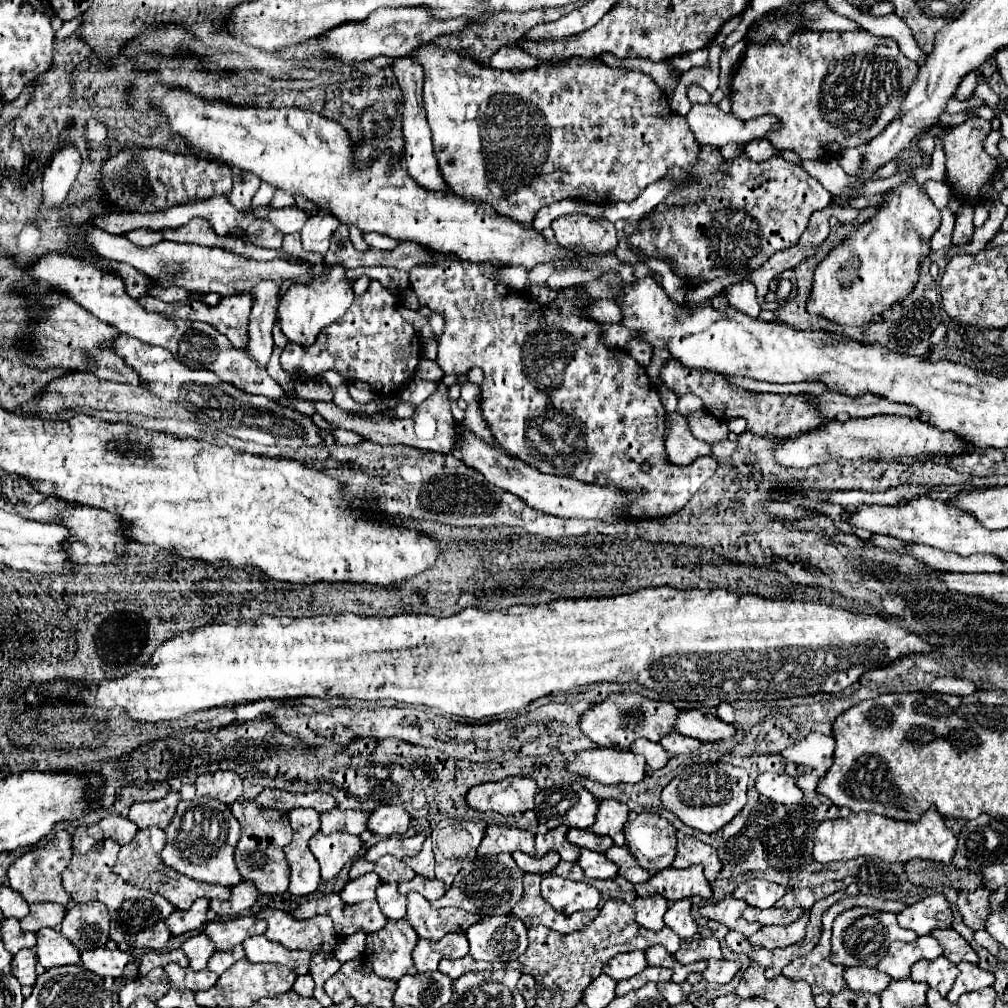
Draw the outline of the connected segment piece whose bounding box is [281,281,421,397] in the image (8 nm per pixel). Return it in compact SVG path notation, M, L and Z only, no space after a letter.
M371 281L367 291L355 297L353 307L325 327L321 335L317 335L317 343L313 347L297 347L289 343L281 353L281 367L291 375L307 375L319 377L325 371L337 371L345 379L359 379L371 385L377 395L397 395L405 381L413 379L415 369L419 365L419 349L413 347L415 331L413 327L399 315L401 297L385 291L381 283Z

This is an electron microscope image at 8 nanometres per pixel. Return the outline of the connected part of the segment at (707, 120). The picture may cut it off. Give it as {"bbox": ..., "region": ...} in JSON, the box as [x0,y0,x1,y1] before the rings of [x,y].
{"bbox":[687,103,779,147],"region":[[[693,103],[687,113],[687,123],[699,145],[721,147],[727,143],[749,143],[753,139],[763,139],[767,131],[775,129],[779,123],[775,117],[765,115],[751,121],[741,121],[733,113],[723,113],[717,105]]]}

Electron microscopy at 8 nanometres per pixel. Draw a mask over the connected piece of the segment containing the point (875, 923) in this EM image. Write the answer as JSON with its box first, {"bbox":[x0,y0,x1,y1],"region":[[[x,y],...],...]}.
{"bbox":[831,907,917,967],"region":[[[855,907],[841,913],[833,923],[831,961],[843,967],[875,967],[893,941],[917,941],[917,933],[899,927],[893,913],[881,913],[867,907]]]}

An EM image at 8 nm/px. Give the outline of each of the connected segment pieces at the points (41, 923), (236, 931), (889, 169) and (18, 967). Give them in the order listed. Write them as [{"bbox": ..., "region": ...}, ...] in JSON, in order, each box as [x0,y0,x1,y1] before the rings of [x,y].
[{"bbox":[21,903,67,933],"region":[[[33,903],[31,913],[21,919],[21,929],[37,933],[43,927],[59,927],[65,911],[67,909],[57,903]]]},{"bbox":[205,915,265,951],"region":[[[251,915],[245,917],[237,917],[233,921],[213,921],[207,923],[205,927],[205,935],[209,935],[209,939],[215,943],[217,951],[231,951],[235,945],[243,943],[245,937],[249,935],[261,935],[265,931],[265,921],[259,921]]]},{"bbox":[869,161,899,179],"region":[[[895,161],[885,163],[885,165],[883,165],[883,167],[879,167],[877,171],[873,171],[873,173],[869,175],[869,179],[883,179],[883,177],[891,177],[891,175],[897,171],[897,167],[899,167],[899,163],[895,163]]]},{"bbox":[11,949,37,985],"region":[[[21,949],[11,963],[11,973],[19,979],[21,985],[33,985],[37,979],[35,973],[35,965],[37,965],[37,955],[33,949]]]}]

